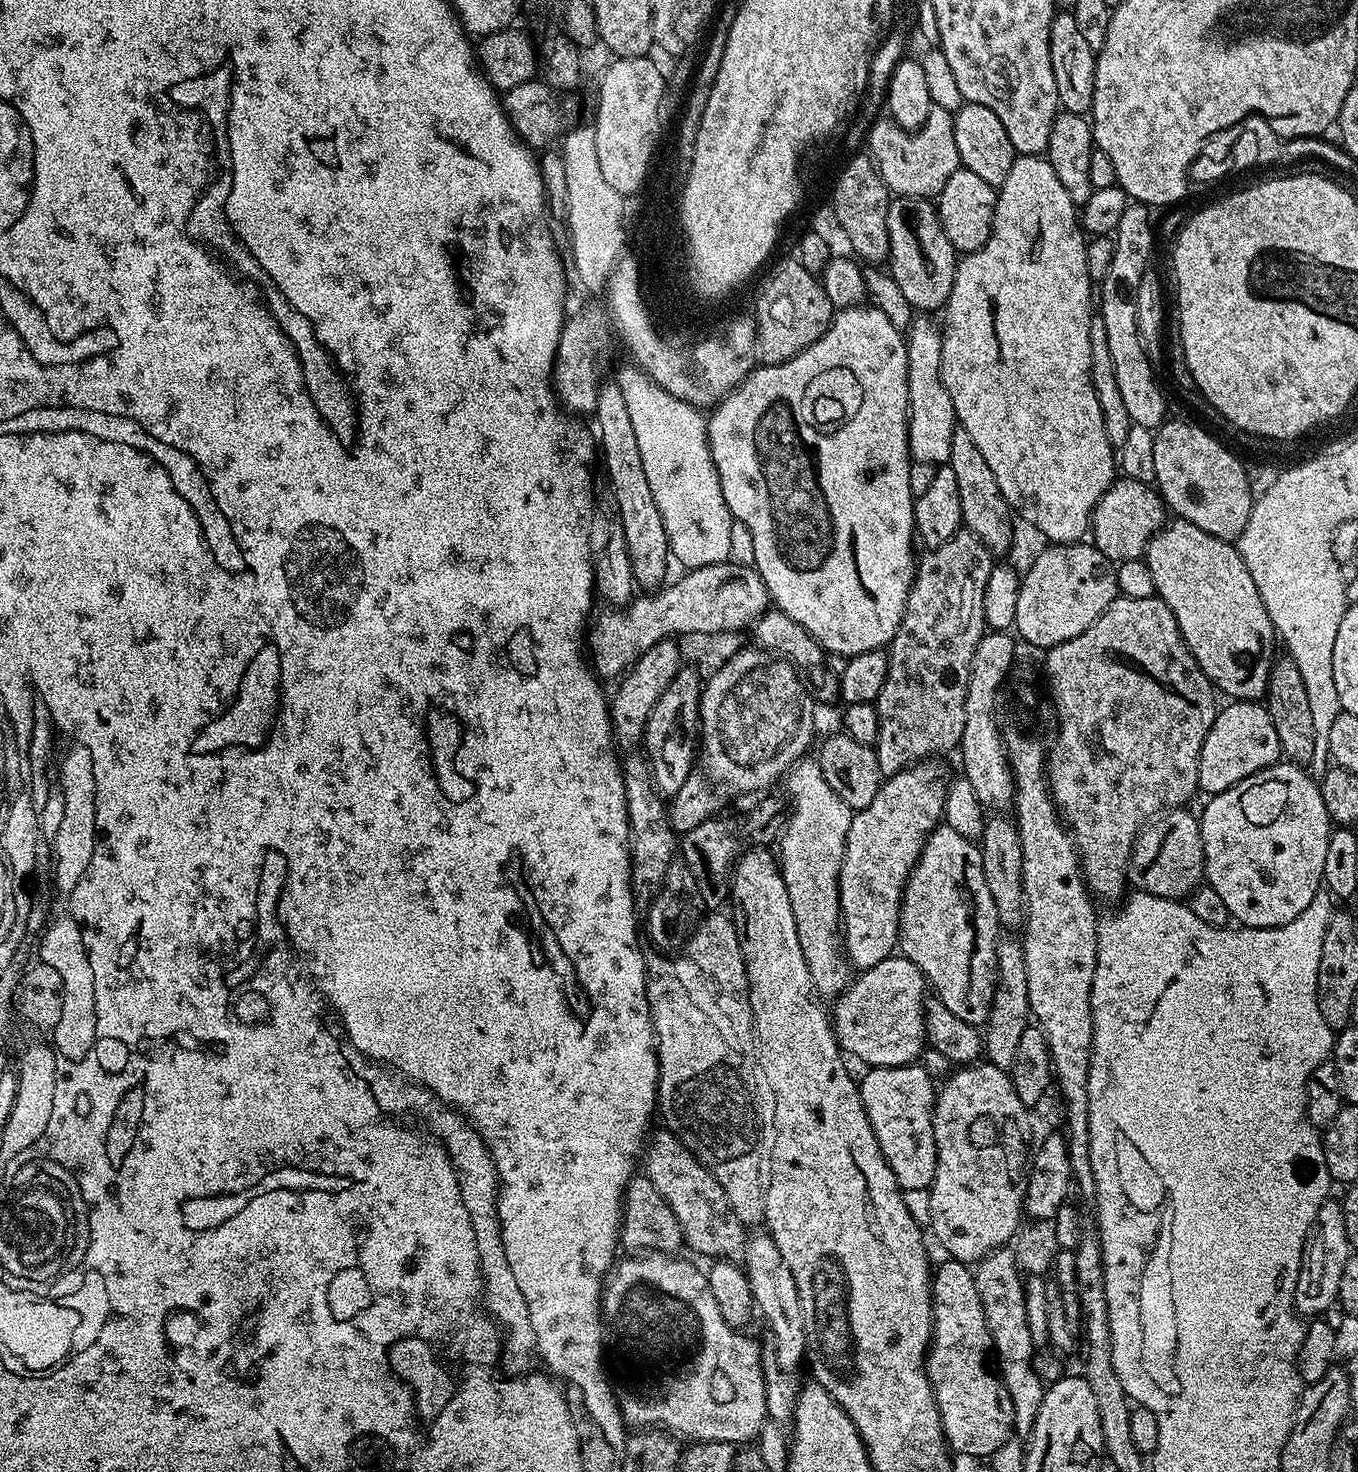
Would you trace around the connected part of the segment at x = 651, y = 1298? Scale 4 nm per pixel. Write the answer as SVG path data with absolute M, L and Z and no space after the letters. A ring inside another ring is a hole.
M645 1252L629 1256L632 1256L629 1260L622 1261L623 1259L621 1259L609 1271L602 1284L602 1320L606 1325L607 1343L612 1343L610 1368L611 1371L612 1368L616 1371L614 1391L625 1425L636 1430L663 1430L688 1442L709 1440L710 1442L726 1442L733 1446L744 1446L749 1443L747 1440L755 1441L757 1436L760 1435L760 1429L768 1420L766 1386L763 1384L763 1366L761 1364L761 1346L756 1345L750 1337L743 1336L745 1334L743 1331L731 1328L726 1320L722 1318L722 1314L718 1314L718 1310L712 1306L714 1305L714 1294L710 1294L710 1282L707 1275L703 1271L699 1272L690 1261L679 1260L681 1258L679 1255L663 1252Z

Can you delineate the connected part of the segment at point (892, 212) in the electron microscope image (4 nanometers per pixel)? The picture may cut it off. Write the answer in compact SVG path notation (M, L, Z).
M896 196L888 205L888 233L890 250L886 268L894 282L898 282L898 290L902 290L906 302L924 314L932 314L935 308L943 309L954 286L958 254L950 246L946 230L942 230L935 203L923 196Z

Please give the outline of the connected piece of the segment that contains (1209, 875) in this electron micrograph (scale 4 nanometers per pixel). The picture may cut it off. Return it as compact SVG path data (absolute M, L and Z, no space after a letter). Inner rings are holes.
M1277 762L1266 770L1254 774L1242 782L1238 782L1230 790L1215 793L1209 799L1212 801L1205 806L1204 813L1199 813L1200 837L1204 843L1204 875L1206 884L1218 892L1218 896L1226 904L1229 917L1237 925L1245 928L1277 928L1278 926L1286 926L1286 922L1294 922L1294 918L1298 918L1298 914L1302 914L1302 910L1306 910L1306 906L1310 906L1314 894L1321 891L1324 882L1324 867L1326 866L1326 846L1329 838L1332 837L1334 825L1328 818L1326 802L1322 802L1319 783L1315 779L1311 780L1311 778L1313 779L1299 764Z

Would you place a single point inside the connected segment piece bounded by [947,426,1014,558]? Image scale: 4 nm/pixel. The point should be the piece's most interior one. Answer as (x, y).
(986, 514)

